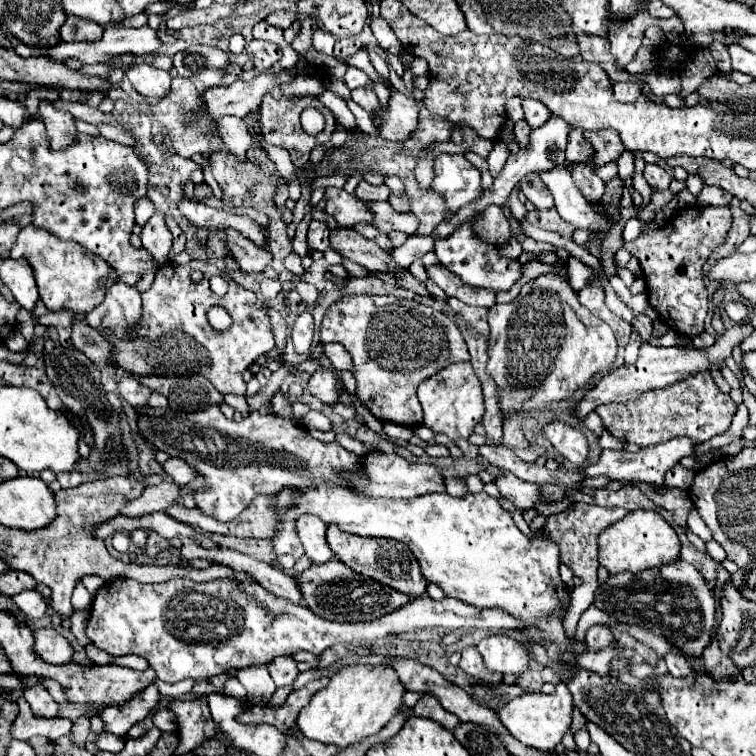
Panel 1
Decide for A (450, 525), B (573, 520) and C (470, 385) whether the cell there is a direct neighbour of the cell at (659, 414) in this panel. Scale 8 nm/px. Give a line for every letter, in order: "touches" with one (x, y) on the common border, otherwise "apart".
A: apart
B: apart
C: apart

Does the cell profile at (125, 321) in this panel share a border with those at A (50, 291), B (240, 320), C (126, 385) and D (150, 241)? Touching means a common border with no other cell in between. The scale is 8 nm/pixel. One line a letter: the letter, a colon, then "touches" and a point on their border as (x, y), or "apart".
A: touches (103, 300)
B: touches (141, 310)
C: apart
D: apart

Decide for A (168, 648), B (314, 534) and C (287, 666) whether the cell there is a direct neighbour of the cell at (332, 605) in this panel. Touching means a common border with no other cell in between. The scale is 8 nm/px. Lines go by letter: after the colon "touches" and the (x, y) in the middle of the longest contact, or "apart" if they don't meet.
A: touches (352, 621)
B: touches (323, 562)
C: apart

